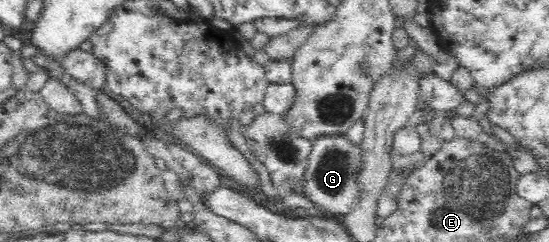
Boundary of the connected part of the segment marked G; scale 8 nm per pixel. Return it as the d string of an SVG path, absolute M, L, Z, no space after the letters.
M342 135L314 140L310 164L305 172L305 190L310 201L321 209L319 213L346 215L359 201L356 172L360 170L360 147L350 146Z

